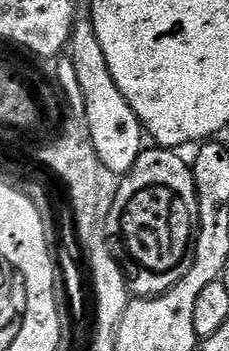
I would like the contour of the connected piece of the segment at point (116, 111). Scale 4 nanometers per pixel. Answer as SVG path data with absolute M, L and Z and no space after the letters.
M78 19L69 39L67 55L74 60L76 77L82 87L86 103L83 123L89 130L95 154L106 173L114 172L114 177L120 178L131 170L131 166L135 166L139 154L146 147L147 133L141 127L135 110L131 110L127 98L119 94L119 86L115 86L115 78L111 78L111 70L107 70L107 58L103 58L103 46L99 46L99 34L95 34L92 19Z

